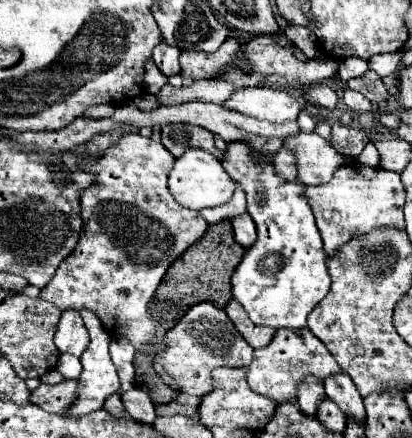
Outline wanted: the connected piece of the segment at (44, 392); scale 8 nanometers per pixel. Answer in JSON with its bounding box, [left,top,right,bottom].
[29,380,77,414]

